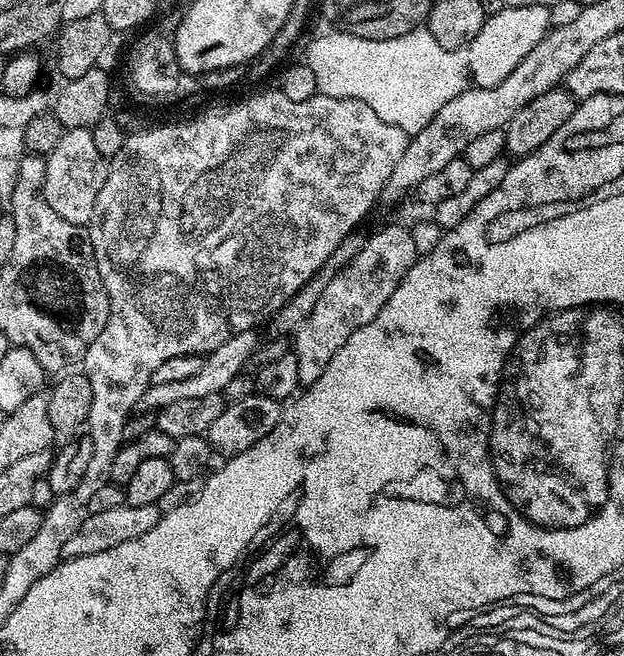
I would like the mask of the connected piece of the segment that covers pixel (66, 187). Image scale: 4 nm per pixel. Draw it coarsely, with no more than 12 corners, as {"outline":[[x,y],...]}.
{"outline":[[89,129],[64,131],[46,156],[44,197],[87,226],[109,161]]}

